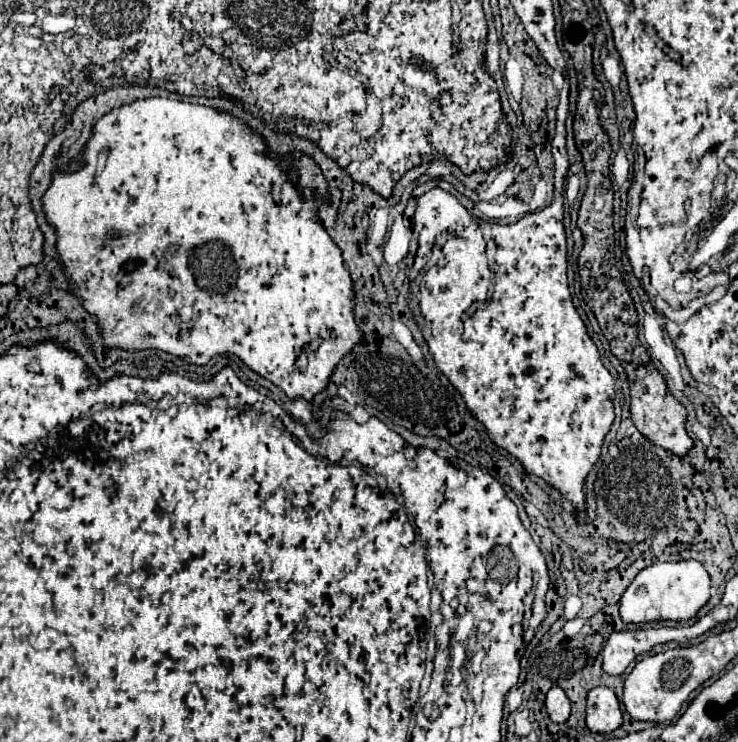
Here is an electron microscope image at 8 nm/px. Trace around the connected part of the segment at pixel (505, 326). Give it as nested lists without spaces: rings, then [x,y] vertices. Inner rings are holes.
[[[562,94],[560,106],[558,106],[558,118],[556,118],[556,134],[552,140],[552,156],[556,162],[556,170],[554,170],[554,200],[550,206],[546,206],[544,210],[538,210],[534,214],[526,214],[524,218],[520,218],[516,224],[508,224],[508,226],[498,226],[500,232],[490,234],[490,240],[484,236],[484,232],[480,230],[480,224],[476,218],[472,218],[468,214],[468,210],[458,202],[456,196],[444,192],[442,188],[432,188],[426,194],[422,194],[418,198],[418,208],[414,214],[414,226],[418,230],[418,238],[420,238],[420,246],[416,252],[416,260],[414,266],[410,270],[410,280],[414,282],[420,274],[422,280],[418,284],[418,290],[414,292],[420,304],[420,316],[418,316],[418,324],[420,324],[420,332],[428,342],[430,354],[436,362],[436,366],[442,370],[442,374],[450,380],[450,384],[462,394],[468,410],[486,426],[490,438],[494,444],[498,444],[500,448],[508,450],[510,454],[514,454],[522,466],[526,468],[526,472],[540,476],[542,480],[546,480],[550,486],[554,486],[556,490],[560,490],[562,496],[566,496],[568,500],[574,502],[574,506],[578,508],[586,508],[584,504],[584,478],[590,472],[590,468],[594,466],[594,462],[600,456],[600,446],[604,436],[610,432],[610,426],[614,422],[614,378],[612,374],[604,368],[602,360],[600,360],[600,352],[596,348],[596,344],[590,340],[586,326],[582,322],[582,318],[578,316],[570,292],[568,292],[568,280],[566,280],[566,234],[564,234],[564,226],[562,226],[562,184],[568,172],[568,156],[566,156],[566,132],[564,132],[564,120],[568,116],[568,104],[566,104],[566,96]]]

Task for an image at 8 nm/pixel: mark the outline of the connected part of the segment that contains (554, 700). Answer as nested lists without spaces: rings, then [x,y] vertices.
[[[552,686],[546,694],[546,712],[554,722],[566,722],[570,718],[570,700],[560,686]]]

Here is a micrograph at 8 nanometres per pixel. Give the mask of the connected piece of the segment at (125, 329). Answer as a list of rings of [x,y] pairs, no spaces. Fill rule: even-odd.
[[[142,98],[110,110],[94,124],[90,140],[78,158],[78,162],[82,162],[78,170],[54,170],[50,186],[42,196],[42,210],[46,214],[46,222],[56,230],[58,236],[56,252],[64,266],[62,272],[68,280],[68,292],[80,298],[84,310],[96,318],[104,350],[162,350],[178,358],[188,358],[188,362],[196,366],[208,364],[216,354],[234,354],[250,370],[284,390],[288,398],[306,398],[308,402],[312,402],[316,394],[320,394],[330,384],[338,362],[350,354],[354,346],[362,344],[362,330],[354,320],[356,294],[352,278],[342,260],[342,250],[326,234],[322,220],[318,218],[318,206],[322,206],[322,202],[330,202],[330,194],[326,194],[326,178],[320,166],[308,154],[290,152],[282,156],[266,150],[268,144],[264,142],[262,134],[254,132],[244,120],[230,112],[170,98]],[[102,152],[104,166],[98,170],[98,156]],[[290,170],[296,170],[296,180],[288,176]],[[180,322],[190,322],[192,330],[178,336]]]

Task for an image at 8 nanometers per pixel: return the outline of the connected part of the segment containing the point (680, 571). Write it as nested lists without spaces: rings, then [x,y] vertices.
[[[698,560],[656,562],[644,568],[620,598],[624,622],[644,624],[654,620],[690,620],[710,598],[710,576]]]

